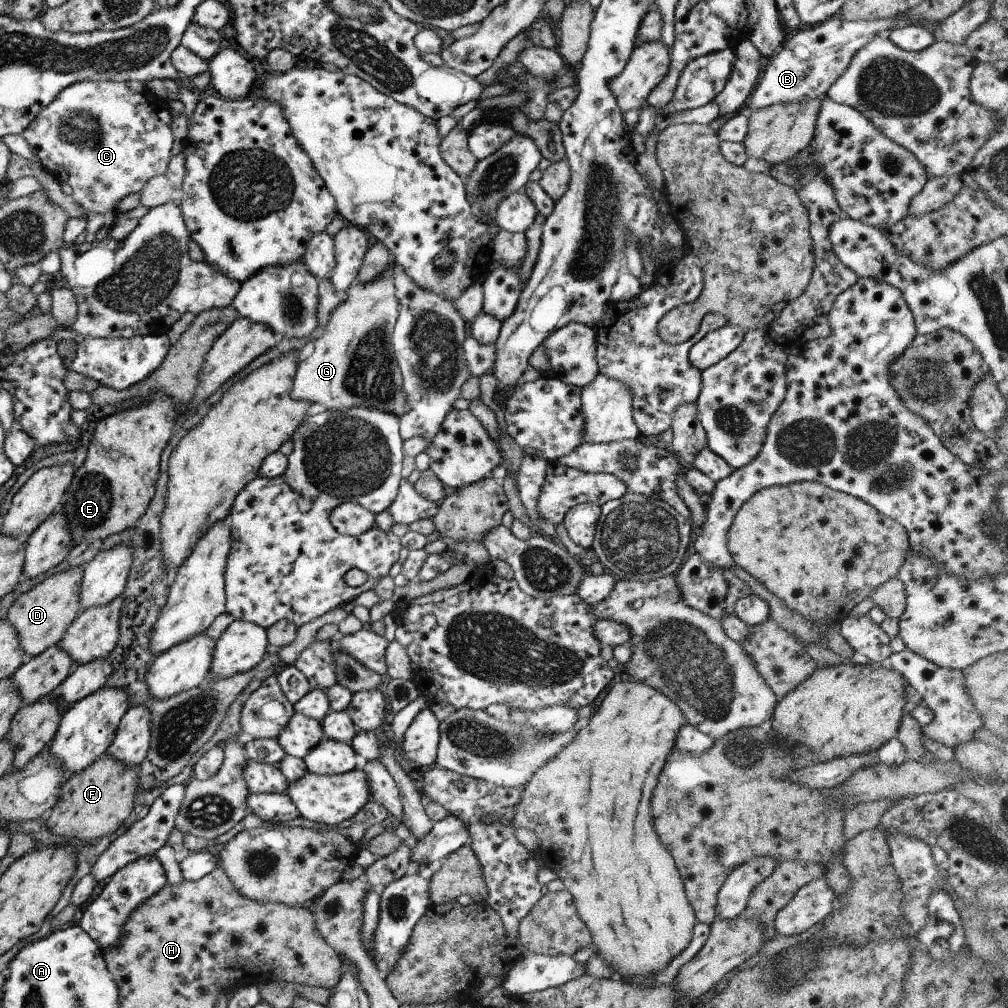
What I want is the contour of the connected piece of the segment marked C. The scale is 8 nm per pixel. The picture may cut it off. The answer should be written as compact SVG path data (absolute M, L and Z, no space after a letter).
M83 80L69 84L69 86L65 86L61 92L57 92L57 96L53 98L53 102L49 102L45 108L41 108L39 114L27 124L27 128L25 128L20 135L25 138L25 142L27 142L29 148L33 150L40 165L48 173L51 173L51 176L55 177L59 183L65 182L71 187L73 202L75 202L86 215L107 214L107 212L116 208L117 202L119 202L121 198L125 198L128 194L139 193L150 178L163 175L165 168L169 168L167 163L171 157L169 151L171 150L173 136L171 135L169 125L161 122L157 115L155 115L157 111L155 109L155 102L157 102L157 97L154 97L152 92L146 88L146 83L137 81Z

